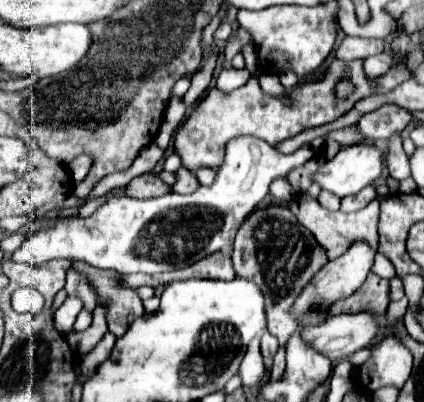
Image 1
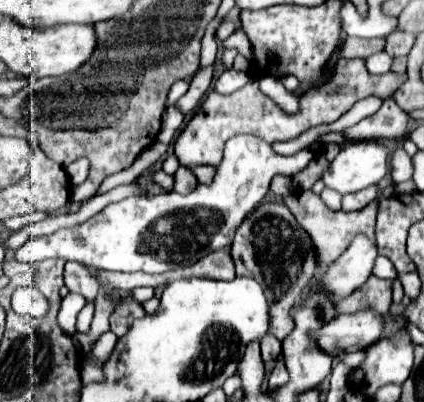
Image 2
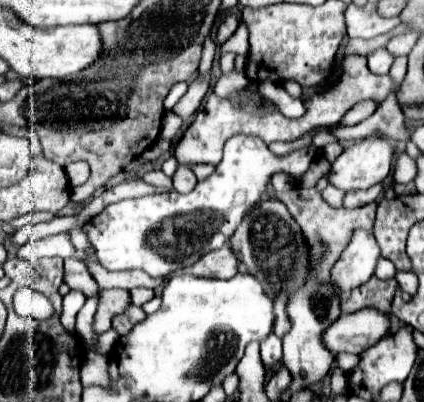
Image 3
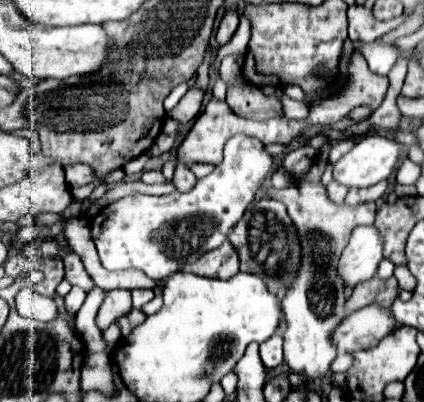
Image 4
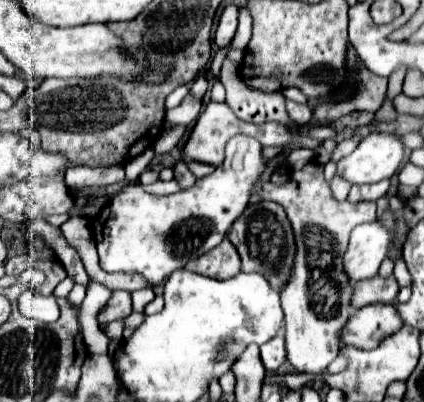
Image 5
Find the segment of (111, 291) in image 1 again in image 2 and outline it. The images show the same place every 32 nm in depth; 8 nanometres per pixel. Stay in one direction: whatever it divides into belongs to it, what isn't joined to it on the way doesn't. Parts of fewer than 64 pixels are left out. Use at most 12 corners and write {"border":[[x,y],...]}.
{"border":[[128,294],[112,314],[110,328],[124,336],[132,322],[146,316],[144,308]]}

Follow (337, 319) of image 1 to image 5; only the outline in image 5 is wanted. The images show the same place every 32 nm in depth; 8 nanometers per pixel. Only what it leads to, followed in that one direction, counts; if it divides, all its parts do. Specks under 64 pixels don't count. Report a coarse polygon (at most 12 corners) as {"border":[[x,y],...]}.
{"border":[[394,304],[352,314],[342,342],[372,350],[404,326]]}

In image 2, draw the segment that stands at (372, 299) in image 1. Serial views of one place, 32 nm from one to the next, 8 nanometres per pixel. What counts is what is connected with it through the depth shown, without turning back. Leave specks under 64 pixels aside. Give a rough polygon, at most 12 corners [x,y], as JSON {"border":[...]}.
{"border":[[370,276],[338,302],[338,312],[376,310],[388,314],[392,280]]}

